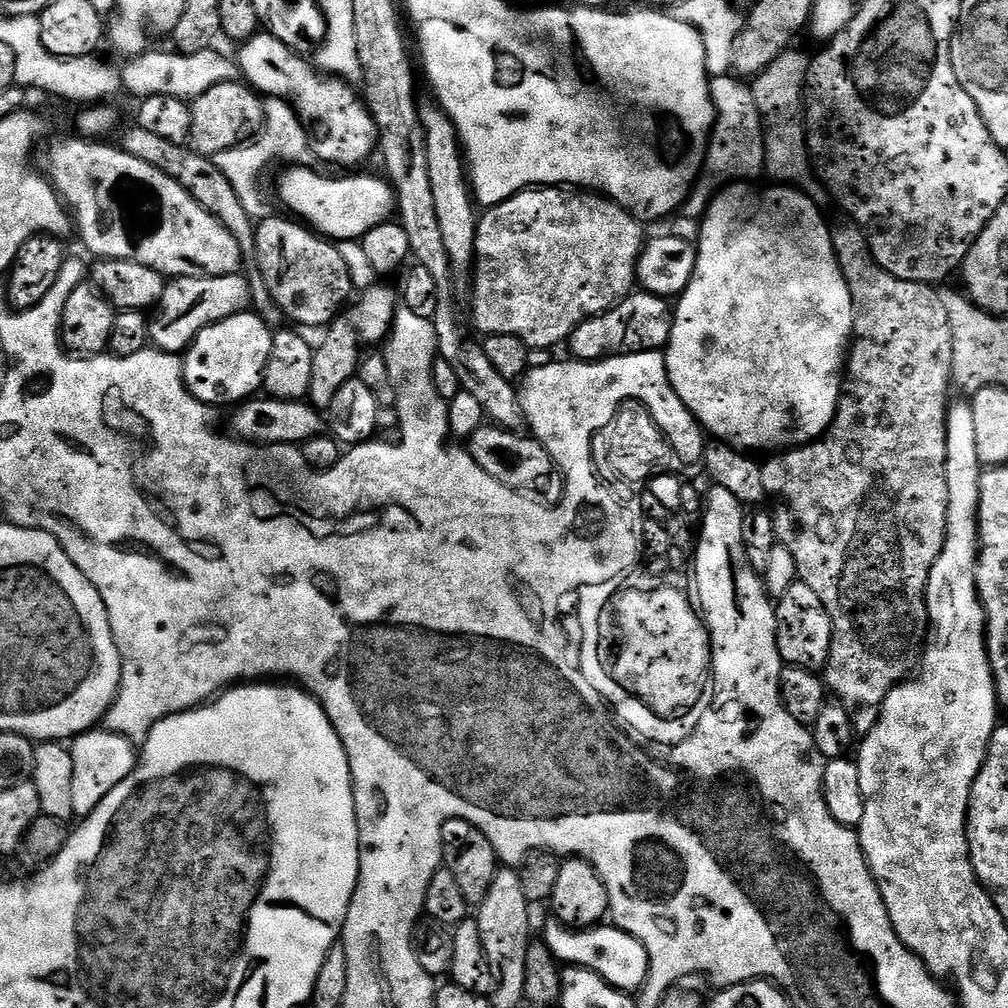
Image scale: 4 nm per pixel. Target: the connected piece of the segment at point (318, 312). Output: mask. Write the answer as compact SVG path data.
M265 215L255 225L258 266L262 278L266 278L266 290L270 290L274 302L289 321L301 324L296 326L323 329L340 315L354 296L346 258L342 258L333 241L317 234L311 227L287 215L272 215Z

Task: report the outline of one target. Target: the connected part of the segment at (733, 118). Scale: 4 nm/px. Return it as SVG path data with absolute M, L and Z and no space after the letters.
M735 74L711 77L709 84L716 120L709 136L700 177L682 206L682 212L694 220L703 219L708 205L724 185L748 178L744 176L752 176L760 170L762 172L767 163L766 128L751 87Z

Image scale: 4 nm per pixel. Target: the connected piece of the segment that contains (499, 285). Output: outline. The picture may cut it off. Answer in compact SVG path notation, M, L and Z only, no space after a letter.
M540 186L535 190L525 190L516 193L509 200L503 200L498 206L487 209L479 217L476 225L476 263L470 276L470 281L472 280L472 320L476 323L477 330L484 336L514 334L522 338L522 342L529 349L552 350L556 348L555 344L560 344L563 340L565 343L581 322L592 316L601 316L602 313L609 312L633 291L636 280L636 261L640 259L640 252L646 243L644 228L645 225L641 221L630 215L621 204L609 200L607 196L591 190L573 190L568 186Z

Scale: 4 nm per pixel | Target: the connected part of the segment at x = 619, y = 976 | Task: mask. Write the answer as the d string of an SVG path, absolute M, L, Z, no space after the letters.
M556 918L550 920L544 928L542 942L556 955L561 965L588 968L597 972L612 988L619 988L622 992L636 994L643 989L648 977L648 955L646 946L642 946L638 938L615 926L593 926L577 930L560 923Z

